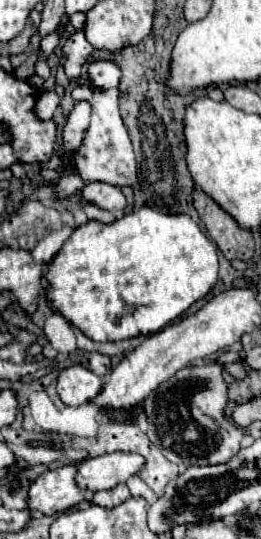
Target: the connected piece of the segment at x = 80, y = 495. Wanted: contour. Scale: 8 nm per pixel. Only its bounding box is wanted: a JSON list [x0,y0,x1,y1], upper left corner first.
[28,464,90,514]

